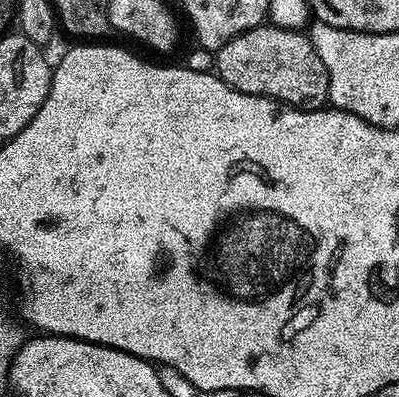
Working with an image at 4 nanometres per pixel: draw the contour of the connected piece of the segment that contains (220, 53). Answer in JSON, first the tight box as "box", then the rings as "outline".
{"box":[214,23,329,109],"outline":[[[265,23],[239,33],[214,53],[215,72],[230,87],[268,97],[293,109],[322,109],[329,104],[328,72],[307,32]]]}

